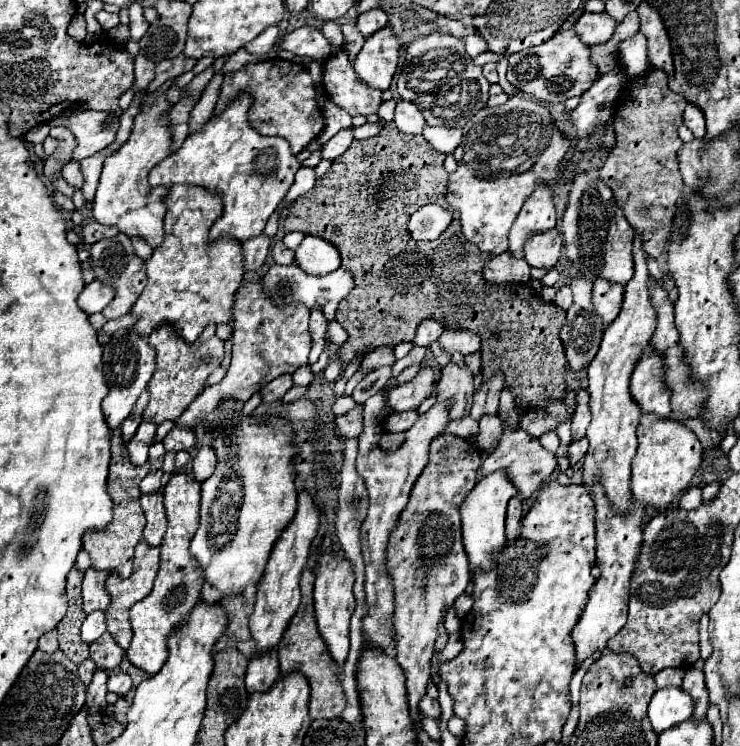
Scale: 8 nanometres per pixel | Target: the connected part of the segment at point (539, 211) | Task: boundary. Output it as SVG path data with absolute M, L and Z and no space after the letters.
M538 183L538 189L524 203L518 219L510 229L510 251L514 257L524 257L522 247L528 235L552 229L556 225L556 207L548 185Z

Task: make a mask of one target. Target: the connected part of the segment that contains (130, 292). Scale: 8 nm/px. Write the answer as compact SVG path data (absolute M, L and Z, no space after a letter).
M118 233L112 239L102 239L94 245L90 245L90 269L94 271L98 281L102 281L104 285L110 285L116 291L110 305L102 311L102 315L106 319L118 319L120 315L126 315L130 311L130 307L134 305L134 301L140 297L142 289L146 287L146 265L134 253L134 249L130 245L130 237L126 237L122 233Z

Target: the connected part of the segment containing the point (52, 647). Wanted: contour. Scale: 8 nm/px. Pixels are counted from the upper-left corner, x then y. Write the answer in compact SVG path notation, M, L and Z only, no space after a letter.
M50 631L46 635L40 637L40 643L38 643L38 649L40 651L46 651L46 653L54 653L58 649L58 637L56 637L56 631Z

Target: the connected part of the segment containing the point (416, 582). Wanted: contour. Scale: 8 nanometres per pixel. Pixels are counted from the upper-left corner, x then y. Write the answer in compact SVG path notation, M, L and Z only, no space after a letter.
M452 433L436 437L430 445L428 465L414 483L408 505L400 513L396 529L390 537L386 565L394 585L396 661L406 675L410 717L416 727L420 725L418 703L426 695L430 681L434 641L438 635L448 633L444 627L446 607L452 607L470 581L466 551L462 549L458 507L466 493L474 489L480 465L482 453L472 441L460 439Z

